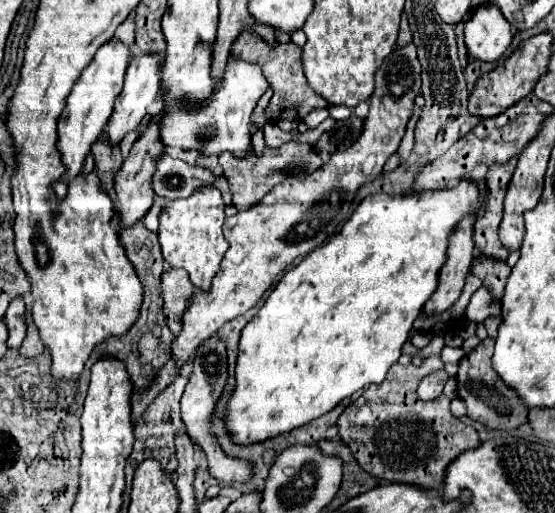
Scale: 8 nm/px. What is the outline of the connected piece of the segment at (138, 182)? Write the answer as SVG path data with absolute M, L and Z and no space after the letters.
M156 115L148 127L144 129L142 137L134 143L128 159L124 161L122 169L116 173L116 183L114 183L114 191L116 191L116 203L114 203L114 213L118 215L120 219L120 225L122 227L132 227L134 223L138 223L146 213L148 209L152 207L152 197L154 197L154 191L150 187L150 181L152 181L152 173L156 169L156 161L158 157L164 153L164 145L160 141L160 133L158 133L158 125L160 125L160 115Z

